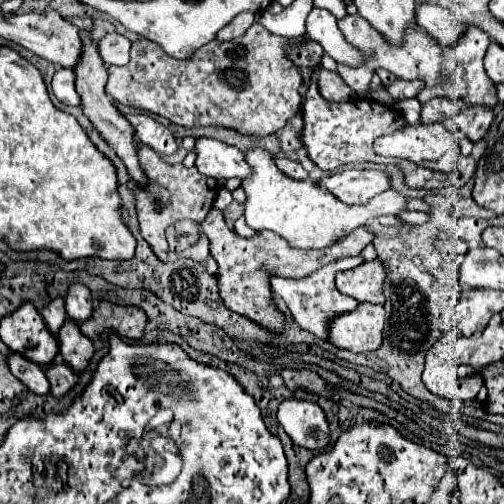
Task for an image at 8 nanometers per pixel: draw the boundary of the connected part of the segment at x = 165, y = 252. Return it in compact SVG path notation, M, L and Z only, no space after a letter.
M139 145L137 147L137 157L139 157L139 165L143 169L143 173L147 175L145 185L139 185L135 181L129 181L129 191L133 193L135 199L135 207L137 207L137 215L139 215L139 225L141 225L141 235L143 239L151 245L151 249L155 251L155 255L169 263L175 261L179 257L191 257L199 263L205 263L207 255L209 255L209 241L207 237L199 237L199 241L195 245L191 245L187 251L183 253L173 253L167 245L165 239L165 229L169 225L173 225L179 219L191 219L191 221L203 221L209 213L209 209L213 207L213 201L217 197L219 185L215 179L207 179L207 175L199 175L197 167L185 167L185 165L167 165L161 161L161 157L151 151L151 147L147 145Z

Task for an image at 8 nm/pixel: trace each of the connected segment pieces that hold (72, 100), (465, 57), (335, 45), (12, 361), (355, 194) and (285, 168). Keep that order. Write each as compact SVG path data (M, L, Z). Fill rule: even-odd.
M57 69L57 73L53 75L53 81L51 81L51 89L55 93L55 97L65 103L65 105L79 105L81 99L75 91L75 75L71 69Z
M467 25L467 31L461 35L461 39L453 45L453 47L445 47L443 49L444 69L442 73L443 83L437 87L425 87L417 99L421 103L433 99L435 95L445 95L451 99L463 99L469 105L489 105L495 107L497 99L495 99L495 89L491 79L487 79L485 69L483 69L483 51L487 49L487 43L491 43L489 35L485 31L481 31L475 25Z
M313 7L307 15L307 37L321 43L323 51L331 55L337 63L359 65L363 63L363 55L355 51L337 27L337 19L327 9Z
M15 351L7 355L7 363L9 363L11 373L21 383L25 383L33 393L39 393L39 395L49 393L49 383L47 383L47 377L43 375L43 367L39 367L37 363L31 363L27 357Z
M349 169L323 177L319 185L327 187L327 191L331 191L339 201L347 205L363 205L375 195L391 189L391 179L385 171Z
M275 157L275 163L291 179L299 179L299 181L307 181L309 179L309 173L301 167L299 161L291 161L287 157Z

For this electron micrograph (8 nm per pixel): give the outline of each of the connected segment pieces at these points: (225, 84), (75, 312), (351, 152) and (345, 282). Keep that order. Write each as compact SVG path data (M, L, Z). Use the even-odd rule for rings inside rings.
M251 25L245 35L233 39L233 41L211 41L203 45L195 55L187 59L175 59L169 57L157 43L151 43L147 39L133 43L131 47L131 61L123 67L109 67L109 81L105 85L105 91L109 97L113 97L121 105L137 107L155 115L161 115L169 119L171 123L183 125L183 127L205 127L205 125L217 125L217 127L229 127L245 135L273 135L281 127L285 127L287 119L293 117L299 111L301 105L301 75L299 69L285 57L285 47L291 43L291 39L271 35L261 25Z
M73 283L65 297L65 309L67 309L67 317L77 323L89 319L93 311L91 291L83 283Z
M309 85L303 101L303 135L301 143L309 159L323 171L335 171L345 163L389 163L387 157L379 157L373 151L373 141L379 135L387 135L405 125L405 119L385 105L373 99L353 99L345 103L331 103L319 95L317 85Z
M373 259L371 263L363 263L349 271L341 271L335 277L341 293L357 301L369 301L369 303L385 303L381 293L383 279L385 279L385 269L379 259Z

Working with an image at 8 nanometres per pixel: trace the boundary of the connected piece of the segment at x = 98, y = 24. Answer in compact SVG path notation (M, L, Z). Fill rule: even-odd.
M95 19L93 21L93 31L91 31L91 39L97 43L99 39L103 39L107 33L115 33L115 25L107 19Z

